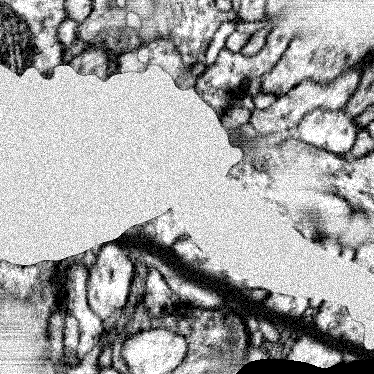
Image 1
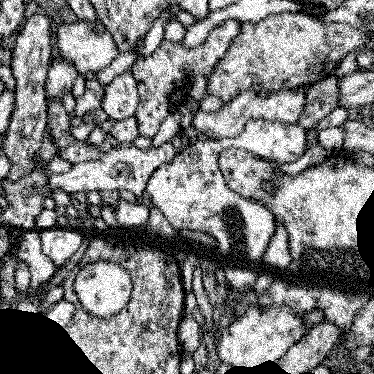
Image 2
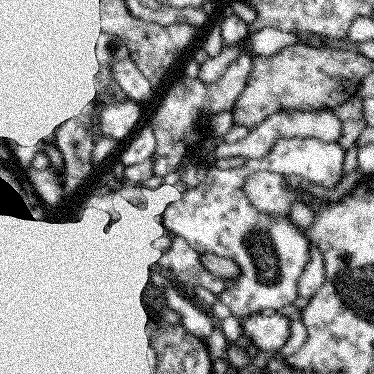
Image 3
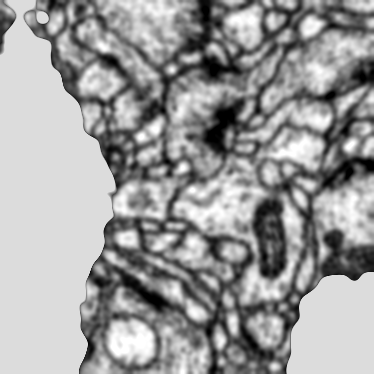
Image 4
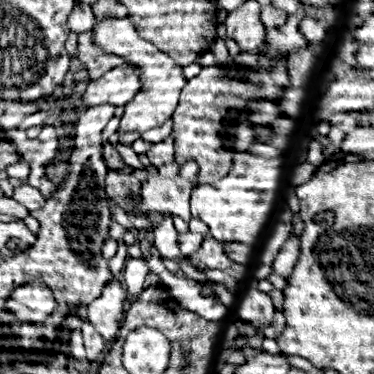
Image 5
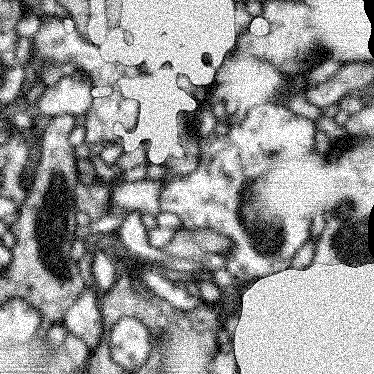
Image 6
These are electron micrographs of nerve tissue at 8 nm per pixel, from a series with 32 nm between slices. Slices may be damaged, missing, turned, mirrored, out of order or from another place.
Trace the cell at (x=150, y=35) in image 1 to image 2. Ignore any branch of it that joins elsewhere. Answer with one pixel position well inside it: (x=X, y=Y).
(x=82, y=8)

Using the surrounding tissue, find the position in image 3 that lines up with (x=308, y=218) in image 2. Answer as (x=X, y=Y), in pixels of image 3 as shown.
(x=343, y=245)

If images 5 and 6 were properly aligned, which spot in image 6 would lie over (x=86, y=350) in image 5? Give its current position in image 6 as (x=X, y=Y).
(x=72, y=357)

